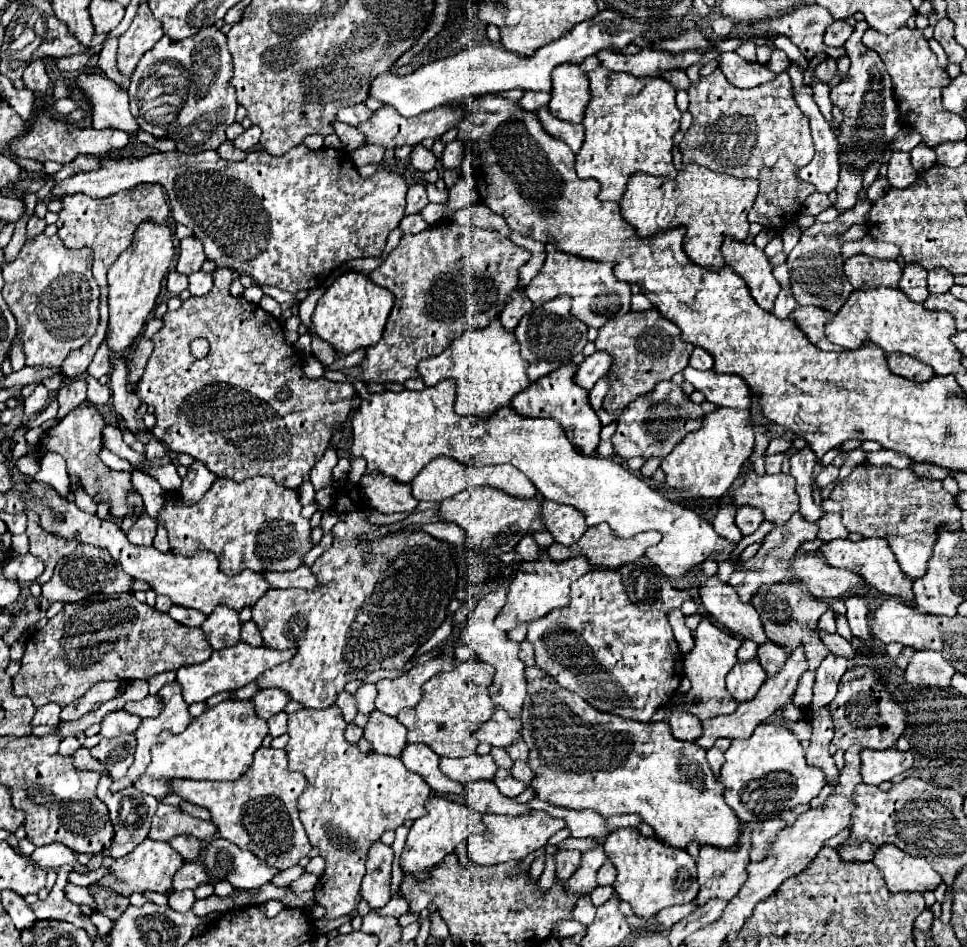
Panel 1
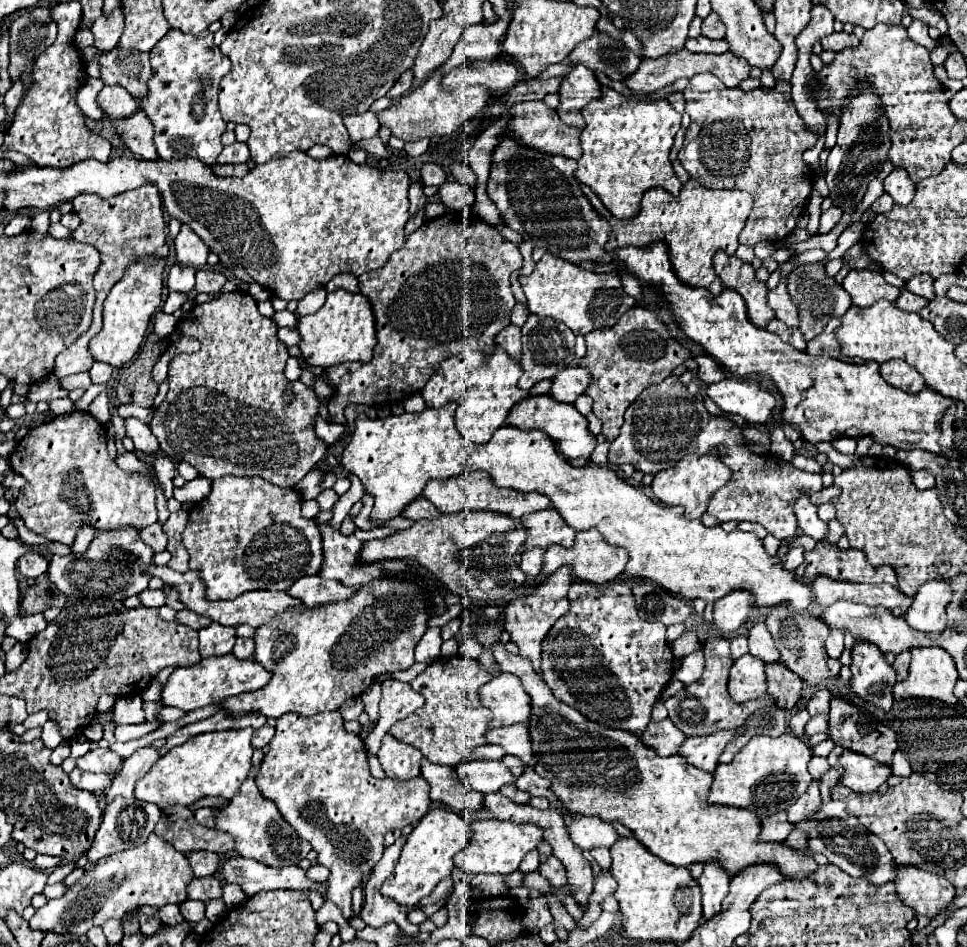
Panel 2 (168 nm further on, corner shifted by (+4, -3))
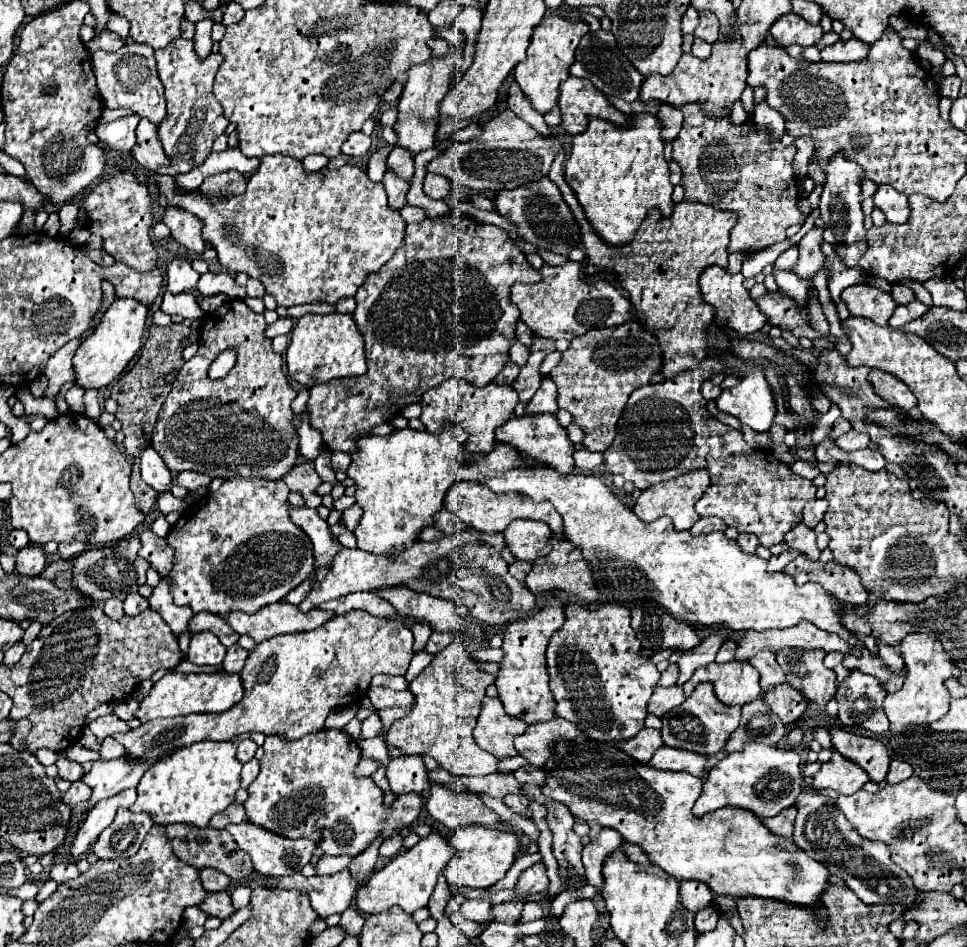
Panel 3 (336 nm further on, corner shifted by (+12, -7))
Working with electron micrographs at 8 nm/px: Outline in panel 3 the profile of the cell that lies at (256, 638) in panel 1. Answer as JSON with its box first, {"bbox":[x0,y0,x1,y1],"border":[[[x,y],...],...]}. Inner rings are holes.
{"bbox":[222,645,248,673],"border":[[[232,645],[224,657],[224,663],[222,667],[228,671],[228,673],[240,673],[242,667],[244,667],[244,661],[248,657],[248,651],[242,649],[240,645]]]}

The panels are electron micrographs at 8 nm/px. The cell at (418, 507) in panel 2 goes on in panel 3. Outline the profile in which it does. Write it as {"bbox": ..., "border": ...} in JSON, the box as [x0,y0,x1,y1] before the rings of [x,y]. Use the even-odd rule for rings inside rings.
{"bbox":[432,507,468,535],"border":[[[446,507],[444,509],[440,509],[436,515],[434,515],[434,525],[432,527],[436,527],[436,529],[440,529],[442,533],[446,533],[446,535],[452,535],[452,533],[458,533],[458,531],[462,531],[462,529],[466,529],[468,525],[464,525],[462,521],[458,521],[454,515],[450,515],[450,511],[446,511]]]}

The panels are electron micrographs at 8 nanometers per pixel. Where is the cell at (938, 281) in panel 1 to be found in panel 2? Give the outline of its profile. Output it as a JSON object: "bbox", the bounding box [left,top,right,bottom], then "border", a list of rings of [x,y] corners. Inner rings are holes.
{"bbox":[906,275,934,301],"border":[[[916,275],[914,279],[906,281],[906,289],[908,289],[910,293],[914,293],[914,295],[920,295],[920,297],[932,301],[932,299],[934,299],[932,281],[934,281],[934,279],[932,279],[930,275]]]}

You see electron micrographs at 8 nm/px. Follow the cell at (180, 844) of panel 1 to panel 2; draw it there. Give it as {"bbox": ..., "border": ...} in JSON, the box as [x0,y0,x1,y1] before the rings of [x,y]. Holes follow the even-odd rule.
{"bbox":[188,851,220,877],"border":[[[196,851],[196,853],[188,855],[188,861],[190,861],[190,867],[196,877],[210,877],[220,871],[220,857],[214,853]]]}

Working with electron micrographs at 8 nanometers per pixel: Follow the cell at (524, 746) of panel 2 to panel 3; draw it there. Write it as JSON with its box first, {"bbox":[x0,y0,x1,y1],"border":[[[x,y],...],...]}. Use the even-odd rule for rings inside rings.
{"bbox":[514,717,582,767],"border":[[[556,717],[546,723],[528,725],[526,733],[514,737],[514,747],[530,765],[544,767],[550,759],[550,743],[554,743],[554,739],[576,739],[578,735],[582,735],[582,731],[578,731],[574,723]]]}

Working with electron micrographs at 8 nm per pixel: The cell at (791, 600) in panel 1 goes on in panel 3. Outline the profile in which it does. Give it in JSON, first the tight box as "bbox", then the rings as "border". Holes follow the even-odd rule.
{"bbox":[776,649,836,707],"border":[[[780,649],[776,659],[786,673],[786,681],[808,701],[824,707],[836,693],[836,673],[822,665],[822,649]]]}

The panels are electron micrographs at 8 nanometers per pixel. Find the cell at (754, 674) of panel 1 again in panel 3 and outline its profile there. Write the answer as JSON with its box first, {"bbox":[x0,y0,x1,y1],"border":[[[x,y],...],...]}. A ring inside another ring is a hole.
{"bbox":[682,661,762,705],"border":[[[730,661],[724,665],[710,663],[708,667],[697,669],[692,679],[682,685],[686,697],[704,681],[714,685],[714,693],[724,705],[746,705],[762,695],[758,671],[748,661]]]}

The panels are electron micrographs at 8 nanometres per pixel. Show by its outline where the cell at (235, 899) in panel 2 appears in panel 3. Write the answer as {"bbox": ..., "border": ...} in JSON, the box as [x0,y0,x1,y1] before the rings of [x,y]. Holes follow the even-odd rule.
{"bbox":[230,885,252,911],"border":[[[236,885],[236,887],[232,889],[232,893],[230,893],[232,907],[234,907],[236,911],[240,911],[242,907],[246,907],[248,901],[250,901],[250,893],[252,893],[252,889],[250,889],[248,885]]]}

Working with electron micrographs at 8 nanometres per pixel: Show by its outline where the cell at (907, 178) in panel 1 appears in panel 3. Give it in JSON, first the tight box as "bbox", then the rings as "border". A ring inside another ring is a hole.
{"bbox":[874,185,910,225],"border":[[[890,185],[878,187],[878,191],[874,193],[874,205],[884,211],[886,221],[890,221],[890,223],[898,223],[898,225],[906,223],[906,219],[910,215],[908,197],[894,191],[894,187],[890,187]]]}

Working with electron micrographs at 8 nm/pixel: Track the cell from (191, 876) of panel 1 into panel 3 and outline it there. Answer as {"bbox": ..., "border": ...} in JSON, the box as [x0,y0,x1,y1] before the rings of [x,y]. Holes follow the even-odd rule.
{"bbox":[198,891,234,919],"border":[[[216,891],[216,893],[208,893],[208,897],[198,905],[198,909],[202,909],[208,915],[214,915],[218,919],[226,919],[234,913],[232,903],[230,903],[230,893],[228,891]]]}

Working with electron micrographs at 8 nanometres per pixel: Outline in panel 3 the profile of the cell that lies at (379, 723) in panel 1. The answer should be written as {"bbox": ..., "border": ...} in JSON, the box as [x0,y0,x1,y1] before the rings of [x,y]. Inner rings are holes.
{"bbox":[386,755,428,795],"border":[[[400,755],[392,757],[386,765],[386,779],[390,783],[390,791],[394,795],[416,791],[420,795],[428,795],[428,773],[422,761],[422,755]]]}

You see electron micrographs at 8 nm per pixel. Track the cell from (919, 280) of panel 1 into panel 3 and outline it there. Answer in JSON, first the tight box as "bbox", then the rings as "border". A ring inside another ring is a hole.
{"bbox":[890,301,928,327],"border":[[[912,301],[908,305],[898,305],[890,317],[890,327],[902,327],[914,319],[918,319],[920,315],[924,315],[928,309],[928,305],[920,303],[920,301]]]}

